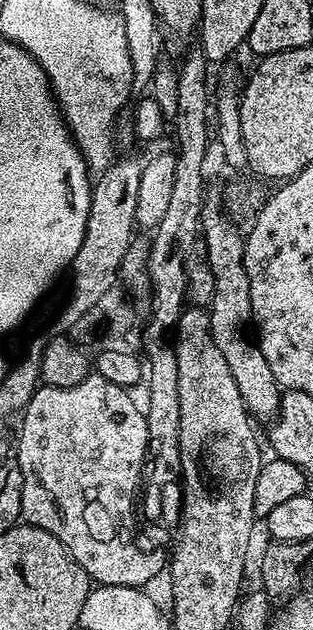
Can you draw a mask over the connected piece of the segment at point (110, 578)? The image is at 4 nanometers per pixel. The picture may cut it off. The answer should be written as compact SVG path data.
M89 374L83 381L71 388L48 386L36 388L33 398L21 413L21 419L23 419L23 425L19 428L19 457L17 457L17 463L23 479L23 485L21 486L22 519L41 530L52 532L66 546L71 557L83 567L96 585L112 584L113 586L129 586L130 588L147 586L147 583L162 568L164 571L165 556L162 556L159 552L146 552L145 549L131 544L131 527L135 524L134 518L131 517L131 507L135 508L137 504L137 489L141 483L143 459L147 454L147 418L144 409L133 402L126 387L114 385L113 382L106 381L105 378L99 375Z

